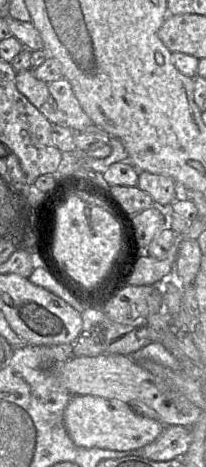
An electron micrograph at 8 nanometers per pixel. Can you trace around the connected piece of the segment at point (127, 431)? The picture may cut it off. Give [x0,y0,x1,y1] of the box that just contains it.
[64,395,164,451]

